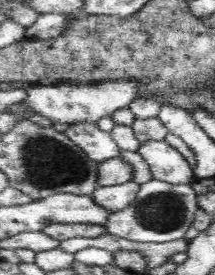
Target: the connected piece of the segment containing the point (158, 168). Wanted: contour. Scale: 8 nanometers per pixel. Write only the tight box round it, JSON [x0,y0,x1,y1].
[138,139,195,184]

